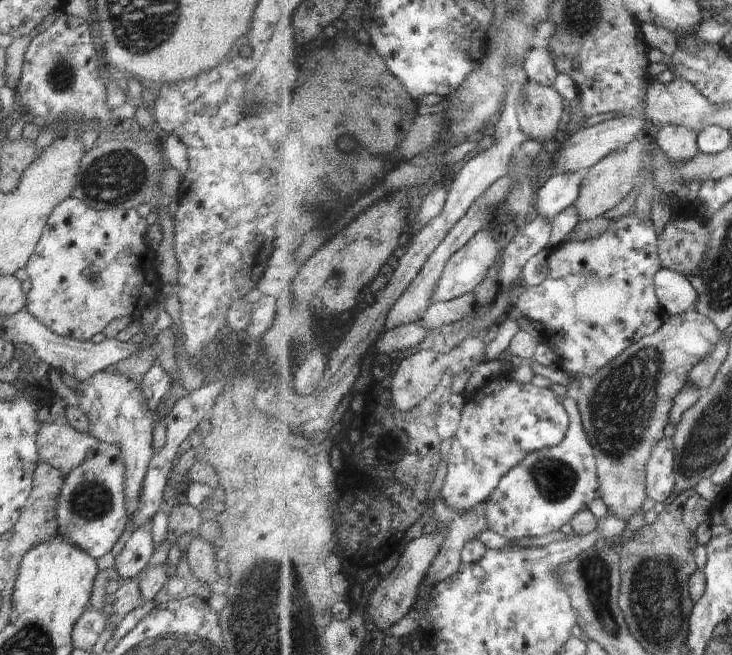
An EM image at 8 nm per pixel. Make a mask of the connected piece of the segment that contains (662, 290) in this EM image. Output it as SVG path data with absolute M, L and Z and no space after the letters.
M663 268L657 277L657 295L668 316L673 317L696 309L701 294L685 274Z

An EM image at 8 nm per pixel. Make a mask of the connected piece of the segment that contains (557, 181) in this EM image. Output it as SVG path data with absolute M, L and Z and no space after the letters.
M589 170L560 173L546 180L539 189L536 214L549 216L552 220L567 208L575 206L581 195L582 185Z

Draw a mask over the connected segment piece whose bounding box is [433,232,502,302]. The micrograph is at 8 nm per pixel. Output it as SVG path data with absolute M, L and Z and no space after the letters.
M479 232L474 238L457 252L448 263L434 294L433 302L452 300L458 296L475 291L486 279L490 278L488 272L492 266L498 265L502 260L502 246L500 242L488 232Z

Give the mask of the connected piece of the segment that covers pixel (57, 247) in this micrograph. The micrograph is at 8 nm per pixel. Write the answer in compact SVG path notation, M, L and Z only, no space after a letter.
M70 196L64 199L60 204L54 207L52 214L48 217L41 237L37 242L35 252L32 253L32 256L30 256L25 266L28 278L31 282L29 293L25 296L25 309L32 314L36 320L39 320L44 326L52 330L52 332L63 337L76 339L77 341L90 341L92 336L96 336L98 332L102 332L102 330L104 330L112 320L116 320L116 318L124 318L124 316L130 316L131 314L138 316L140 311L156 302L156 298L162 286L157 272L158 256L156 252L150 248L148 241L144 239L148 226L146 219L142 218L135 208L111 208L97 211L95 208L90 208L90 206L84 204L82 200L78 200L76 197Z

